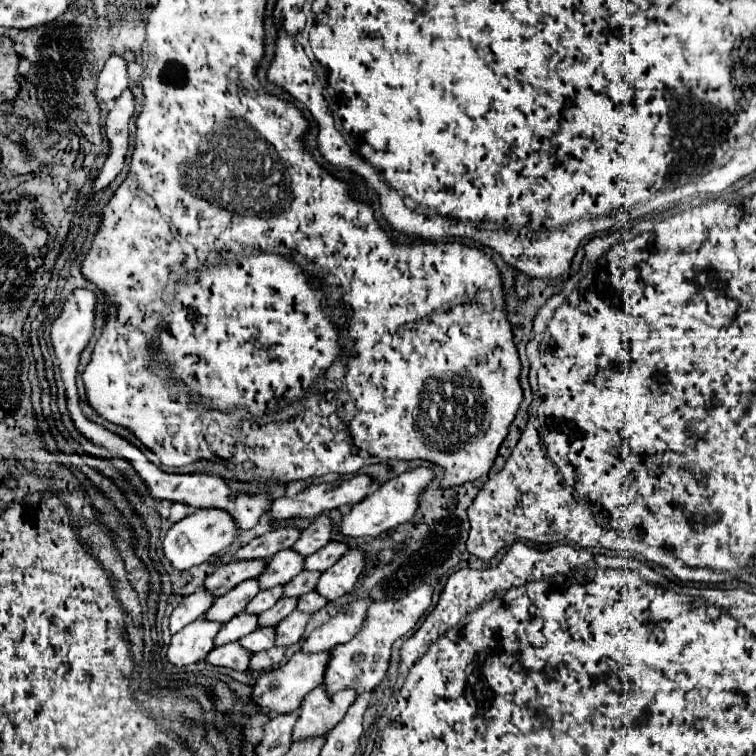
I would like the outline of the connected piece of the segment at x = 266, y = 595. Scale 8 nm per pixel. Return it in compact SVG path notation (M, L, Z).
M272 587L272 589L260 591L260 593L246 605L244 611L250 613L250 615L260 615L262 611L270 609L280 597L282 597L282 587Z

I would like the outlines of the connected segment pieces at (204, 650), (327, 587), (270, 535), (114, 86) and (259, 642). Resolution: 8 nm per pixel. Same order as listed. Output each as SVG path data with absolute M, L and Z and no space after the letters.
M196 619L188 627L172 635L172 641L166 651L168 663L174 667L184 667L206 659L206 655L214 649L212 639L216 637L216 631L220 631L220 627L222 623Z
M350 549L338 559L338 563L334 563L328 571L324 571L320 575L316 591L324 599L334 601L334 599L346 595L348 591L352 591L354 583L358 581L360 571L362 571L362 555L360 555L360 551Z
M280 527L274 531L268 531L256 539L252 539L248 545L240 547L234 553L234 559L238 561L250 561L250 559L270 559L274 553L282 549L290 549L292 543L296 543L300 531L294 527Z
M112 55L102 71L98 73L96 81L96 99L98 103L110 103L114 101L124 89L128 87L128 73L126 73L126 61L118 55Z
M272 627L256 629L250 635L246 635L244 639L238 639L238 643L250 653L258 653L258 651L270 649L274 645L274 629Z

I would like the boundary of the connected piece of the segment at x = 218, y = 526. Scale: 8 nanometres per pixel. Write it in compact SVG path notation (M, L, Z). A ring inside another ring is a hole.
M194 511L192 515L184 517L168 529L162 541L162 551L176 571L188 571L194 565L208 561L208 557L216 555L218 551L226 549L236 535L236 525L232 523L232 517L226 511Z

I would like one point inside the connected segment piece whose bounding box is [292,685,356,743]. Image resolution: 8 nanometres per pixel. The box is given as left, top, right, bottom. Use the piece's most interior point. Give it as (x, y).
(318, 713)

